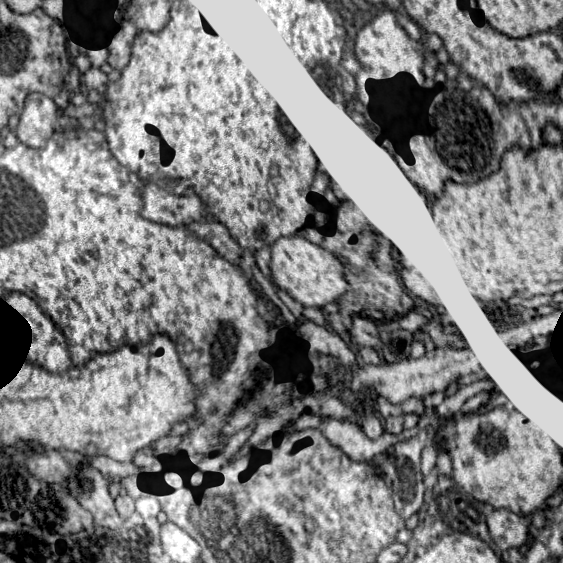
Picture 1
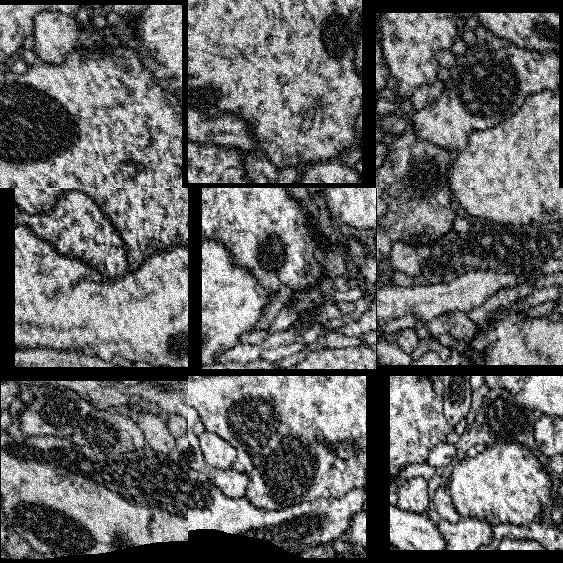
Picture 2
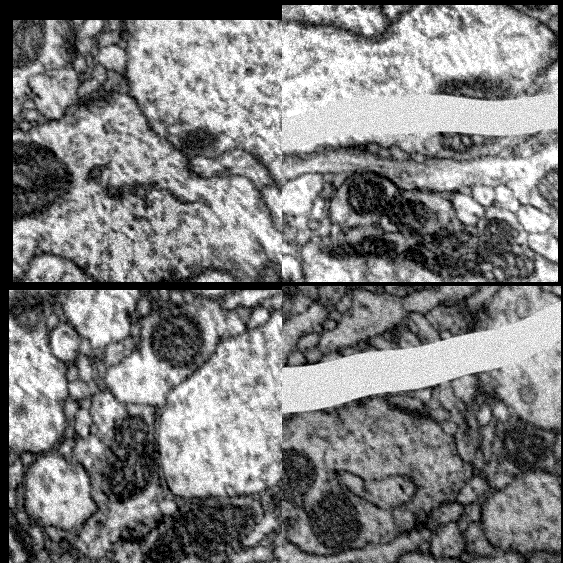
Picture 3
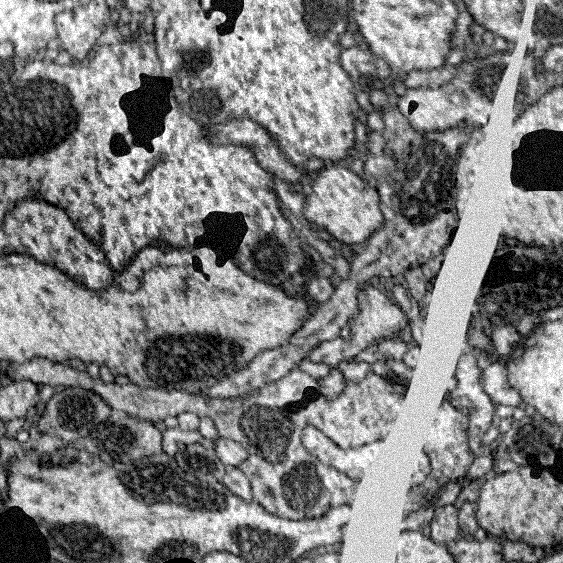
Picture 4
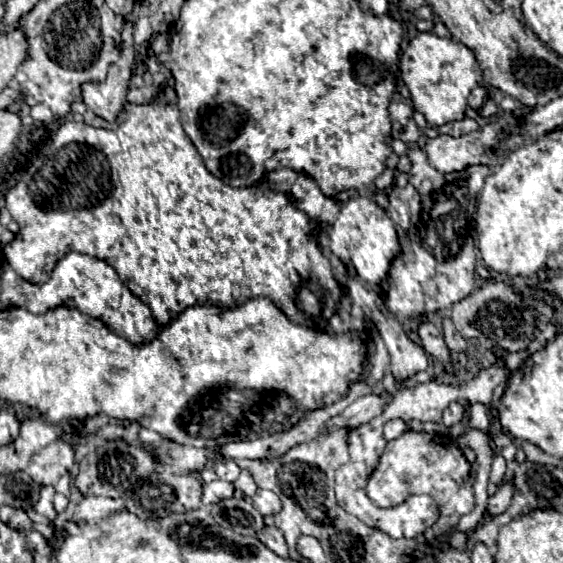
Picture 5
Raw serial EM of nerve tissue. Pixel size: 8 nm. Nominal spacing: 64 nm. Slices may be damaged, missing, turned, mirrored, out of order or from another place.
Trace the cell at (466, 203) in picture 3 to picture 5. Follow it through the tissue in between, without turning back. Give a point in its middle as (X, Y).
(213, 492)

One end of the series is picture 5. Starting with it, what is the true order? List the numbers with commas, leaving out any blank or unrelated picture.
5, 4, 3, 2, 1

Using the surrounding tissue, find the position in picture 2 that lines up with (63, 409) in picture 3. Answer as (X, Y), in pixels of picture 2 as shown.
(351, 124)

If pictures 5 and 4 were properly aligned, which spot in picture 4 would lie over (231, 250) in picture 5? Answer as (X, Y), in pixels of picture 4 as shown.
(188, 186)

